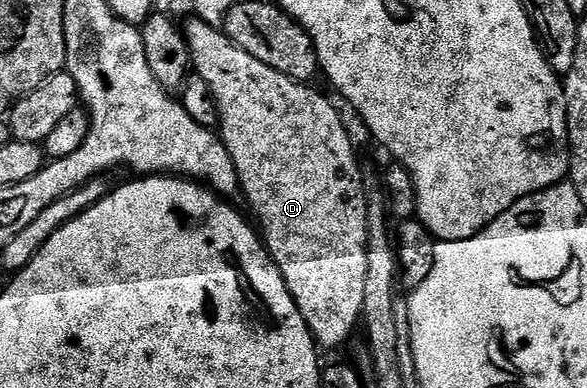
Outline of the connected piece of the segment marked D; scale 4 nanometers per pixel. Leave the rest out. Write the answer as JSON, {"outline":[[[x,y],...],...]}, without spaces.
{"outline":[[[196,16],[190,17],[190,22],[183,26],[183,35],[186,45],[189,46],[189,60],[192,69],[211,88],[213,99],[217,105],[219,115],[219,133],[222,142],[225,143],[227,152],[231,152],[231,160],[237,169],[237,180],[240,193],[245,194],[251,209],[257,213],[255,217],[259,233],[264,241],[265,249],[269,251],[269,257],[279,268],[307,328],[313,334],[313,341],[317,343],[322,351],[337,350],[353,334],[353,329],[358,329],[361,321],[361,309],[363,308],[363,287],[367,281],[367,252],[366,244],[369,240],[369,225],[367,219],[367,198],[361,195],[361,170],[357,167],[357,158],[353,155],[353,142],[349,139],[349,134],[345,131],[345,126],[341,123],[341,114],[324,98],[321,94],[316,94],[309,84],[292,82],[283,72],[275,72],[263,60],[255,60],[243,48],[235,45],[224,29],[209,26],[203,19]]]}

